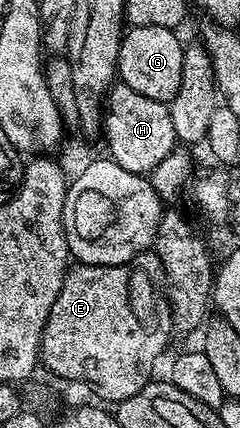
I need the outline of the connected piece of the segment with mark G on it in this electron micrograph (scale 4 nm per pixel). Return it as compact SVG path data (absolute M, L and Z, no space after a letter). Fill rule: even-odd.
M130 27L125 30L120 55L118 77L121 84L148 95L148 99L169 102L180 91L180 71L184 71L184 41L173 29L164 27Z

